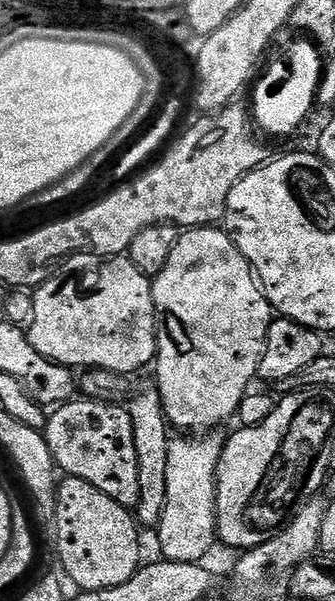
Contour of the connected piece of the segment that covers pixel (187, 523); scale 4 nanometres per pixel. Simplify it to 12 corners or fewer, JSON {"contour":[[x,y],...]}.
{"contour":[[217,433],[178,436],[161,557],[197,562],[216,546]]}

